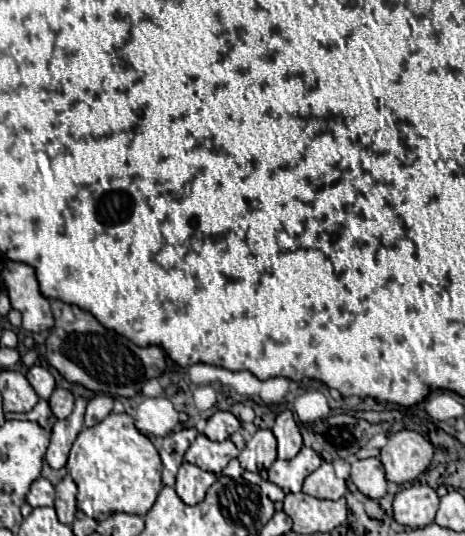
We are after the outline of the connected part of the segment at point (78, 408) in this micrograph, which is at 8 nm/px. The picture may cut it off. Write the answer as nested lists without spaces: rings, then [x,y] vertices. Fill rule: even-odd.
[[[78,397],[72,415],[54,423],[54,427],[52,427],[52,439],[50,439],[50,445],[48,445],[48,451],[46,451],[46,463],[52,469],[62,469],[66,465],[70,447],[72,447],[74,439],[78,437],[78,433],[84,427],[86,403],[88,401],[84,397]]]

